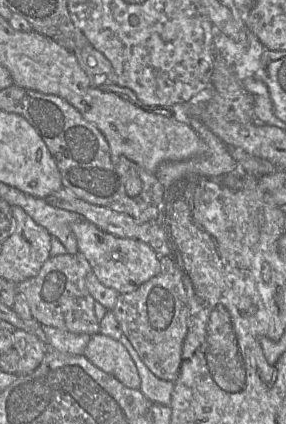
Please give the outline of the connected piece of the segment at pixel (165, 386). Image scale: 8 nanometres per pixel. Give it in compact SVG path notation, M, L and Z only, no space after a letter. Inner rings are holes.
M124 334L121 335L119 341L124 345L135 362L141 378L141 392L153 403L171 406L174 382L165 381L155 376L141 360L139 354Z

